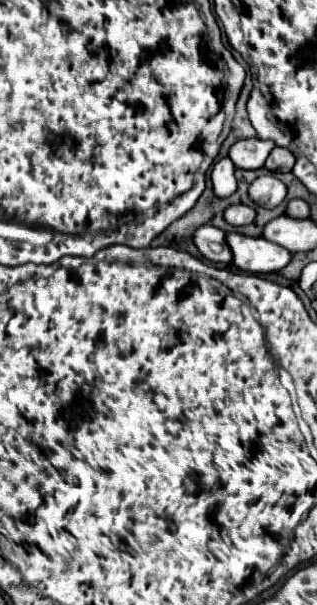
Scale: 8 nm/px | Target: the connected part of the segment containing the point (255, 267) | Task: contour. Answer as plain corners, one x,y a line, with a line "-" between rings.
226,232
226,244
232,252
232,264
244,272
278,272
290,262
290,252
264,238
252,238
238,232

